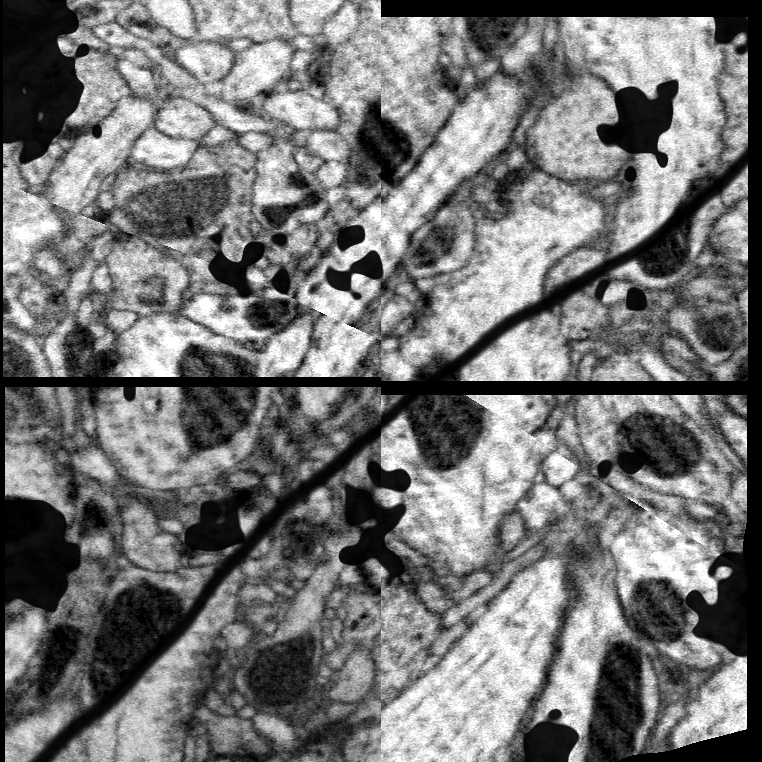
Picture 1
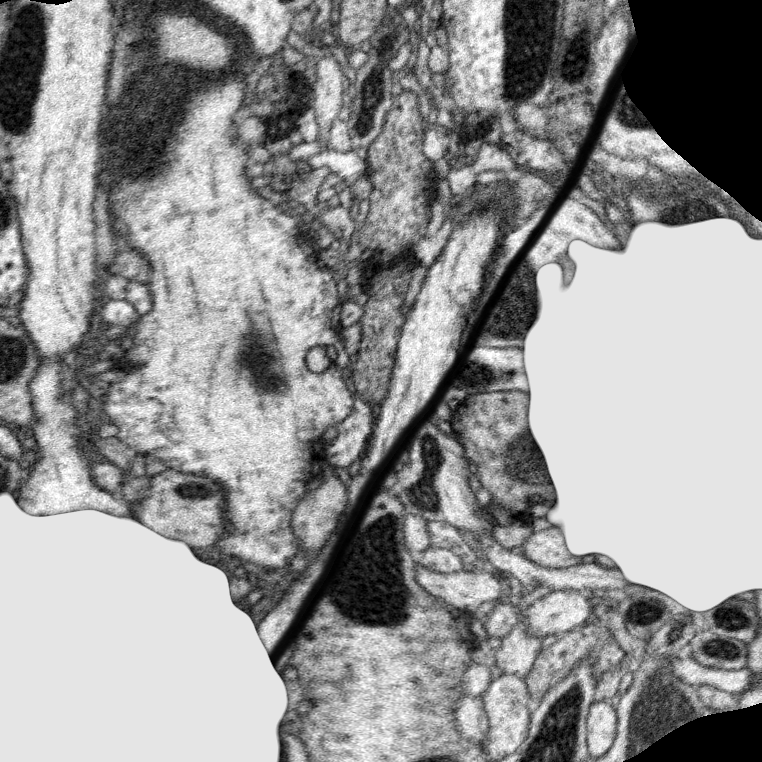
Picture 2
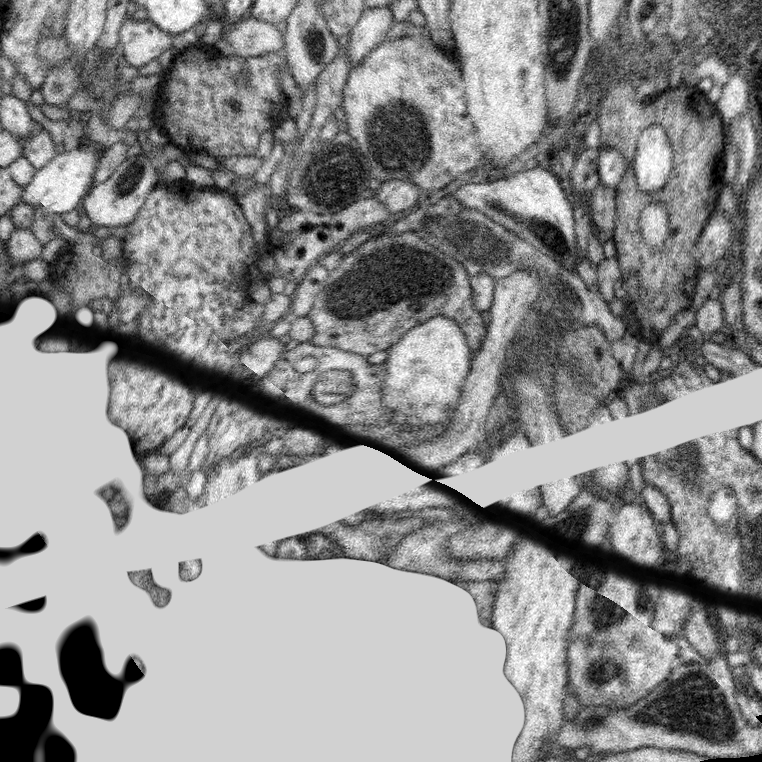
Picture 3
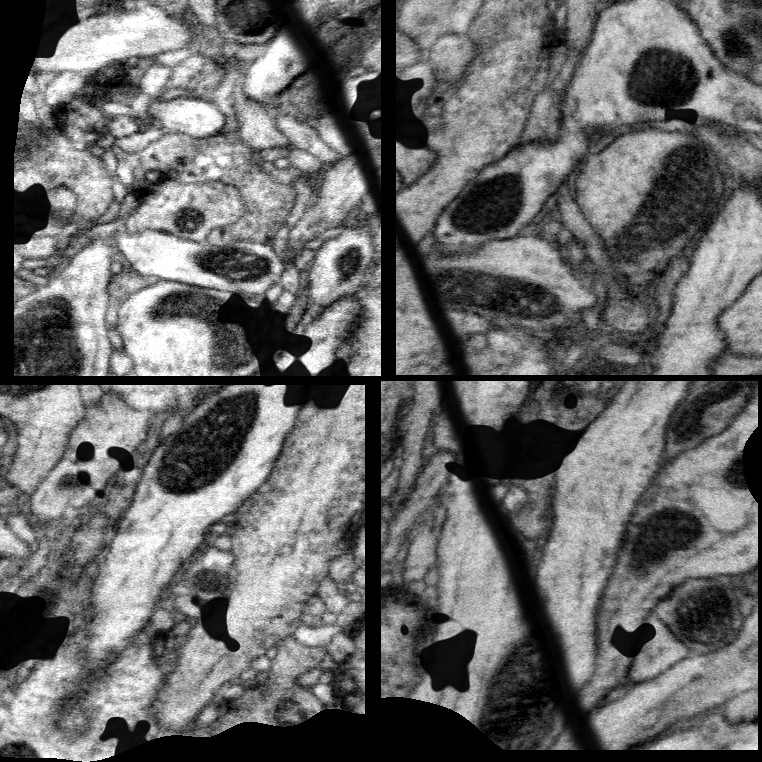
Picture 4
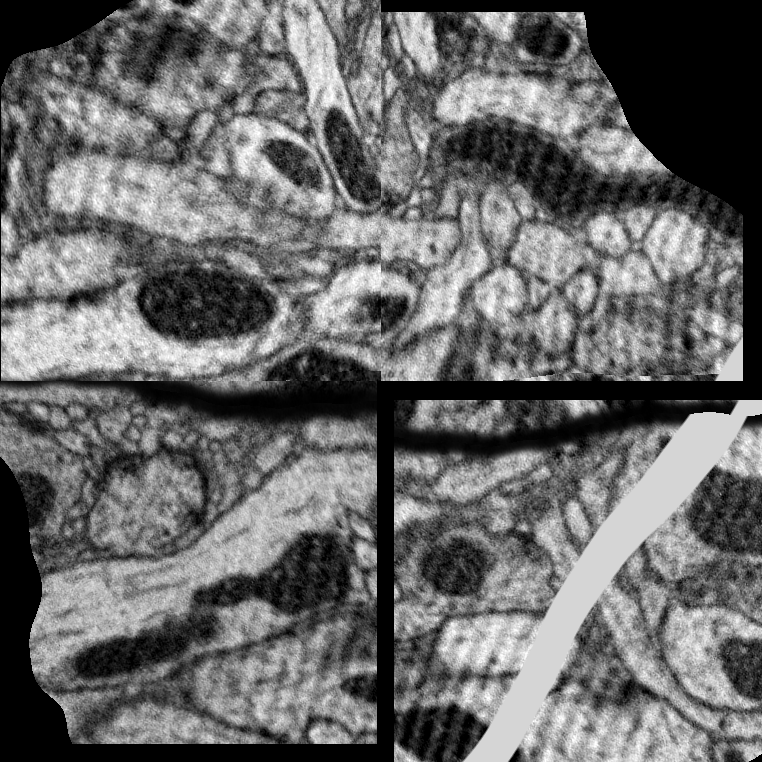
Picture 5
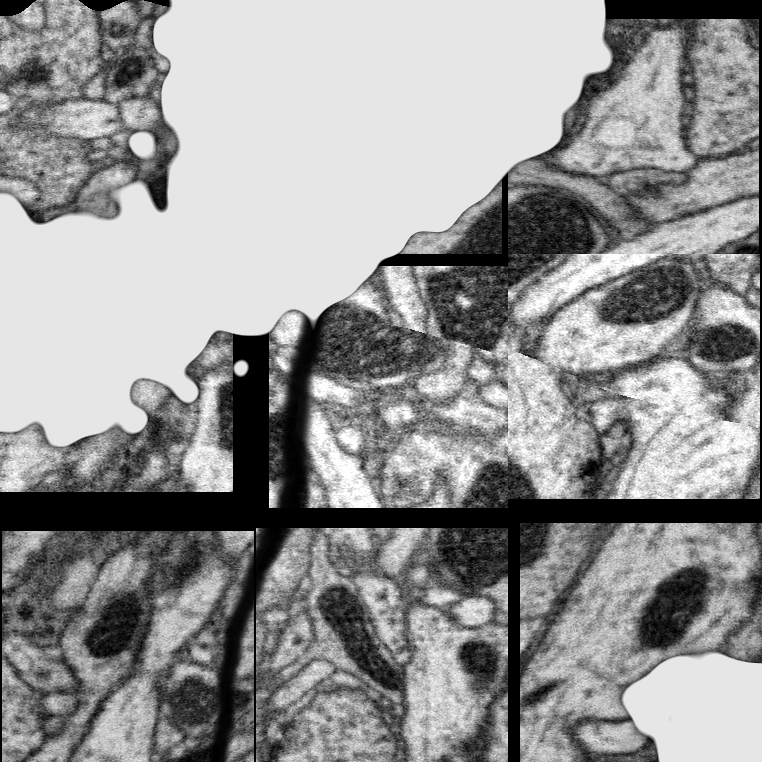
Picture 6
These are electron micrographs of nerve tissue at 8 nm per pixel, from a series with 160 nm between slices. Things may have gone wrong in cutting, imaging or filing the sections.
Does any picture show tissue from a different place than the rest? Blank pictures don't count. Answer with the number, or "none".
3

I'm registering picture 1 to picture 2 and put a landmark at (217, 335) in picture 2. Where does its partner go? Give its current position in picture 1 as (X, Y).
(477, 443)

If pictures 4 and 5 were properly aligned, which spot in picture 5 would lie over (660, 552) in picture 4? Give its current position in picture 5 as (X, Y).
(440, 738)

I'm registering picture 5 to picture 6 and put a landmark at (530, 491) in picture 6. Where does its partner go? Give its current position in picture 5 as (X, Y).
(473, 587)

